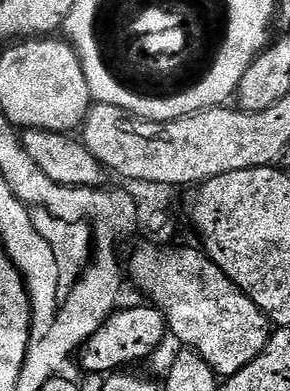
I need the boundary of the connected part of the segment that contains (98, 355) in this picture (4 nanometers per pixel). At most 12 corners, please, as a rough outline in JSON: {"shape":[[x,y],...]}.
{"shape":[[121,307],[78,360],[115,374],[170,336],[161,308]]}

